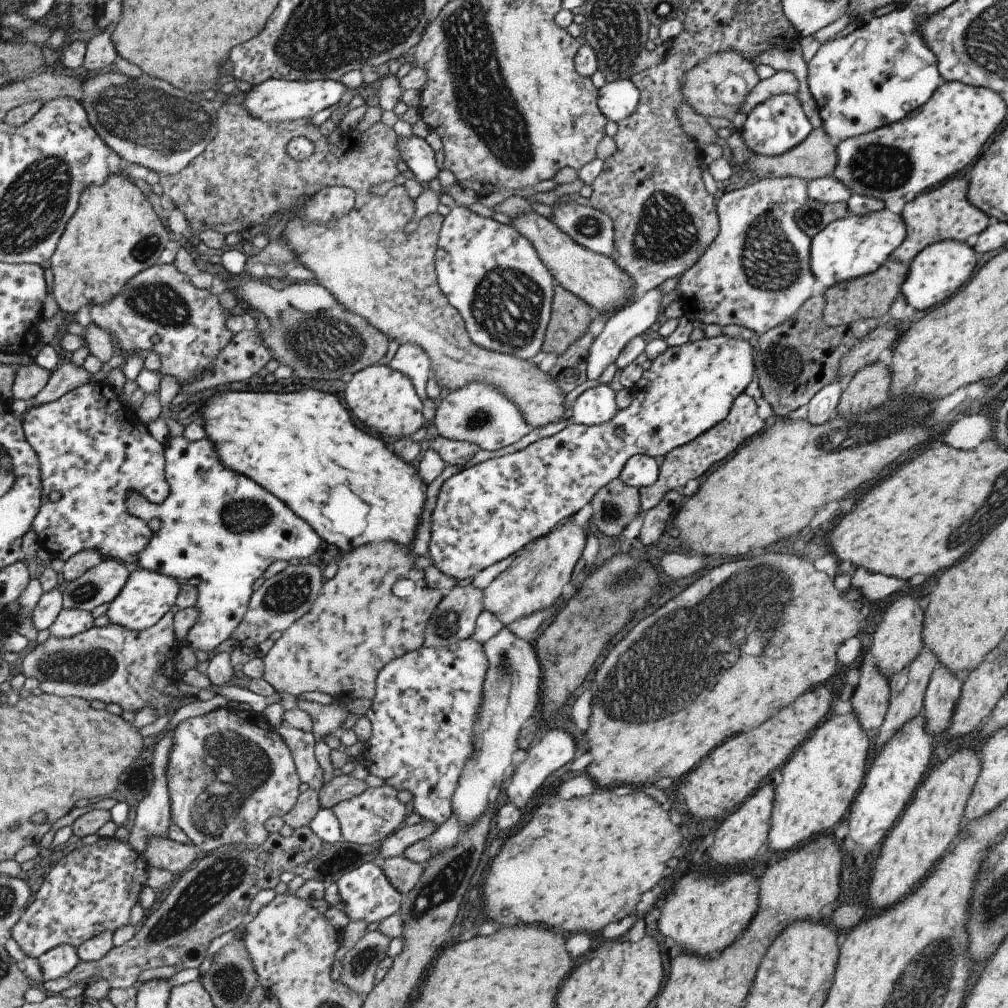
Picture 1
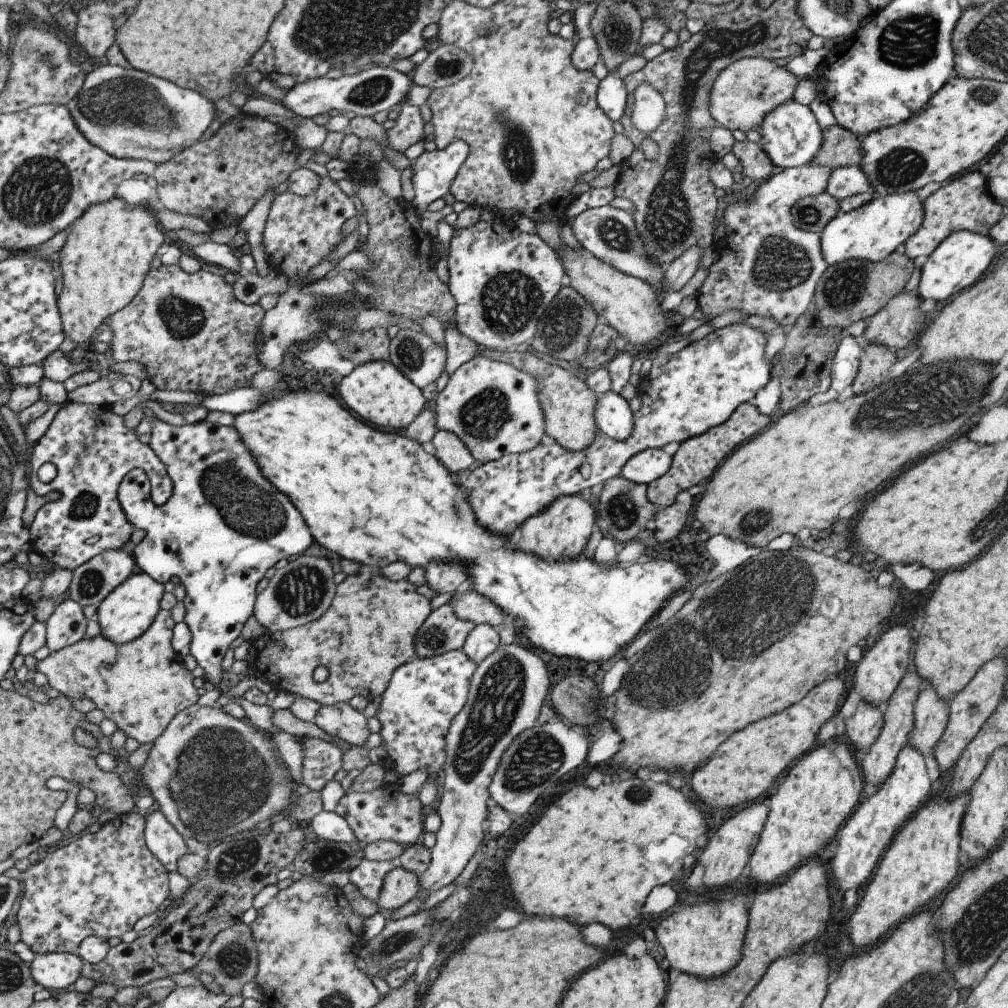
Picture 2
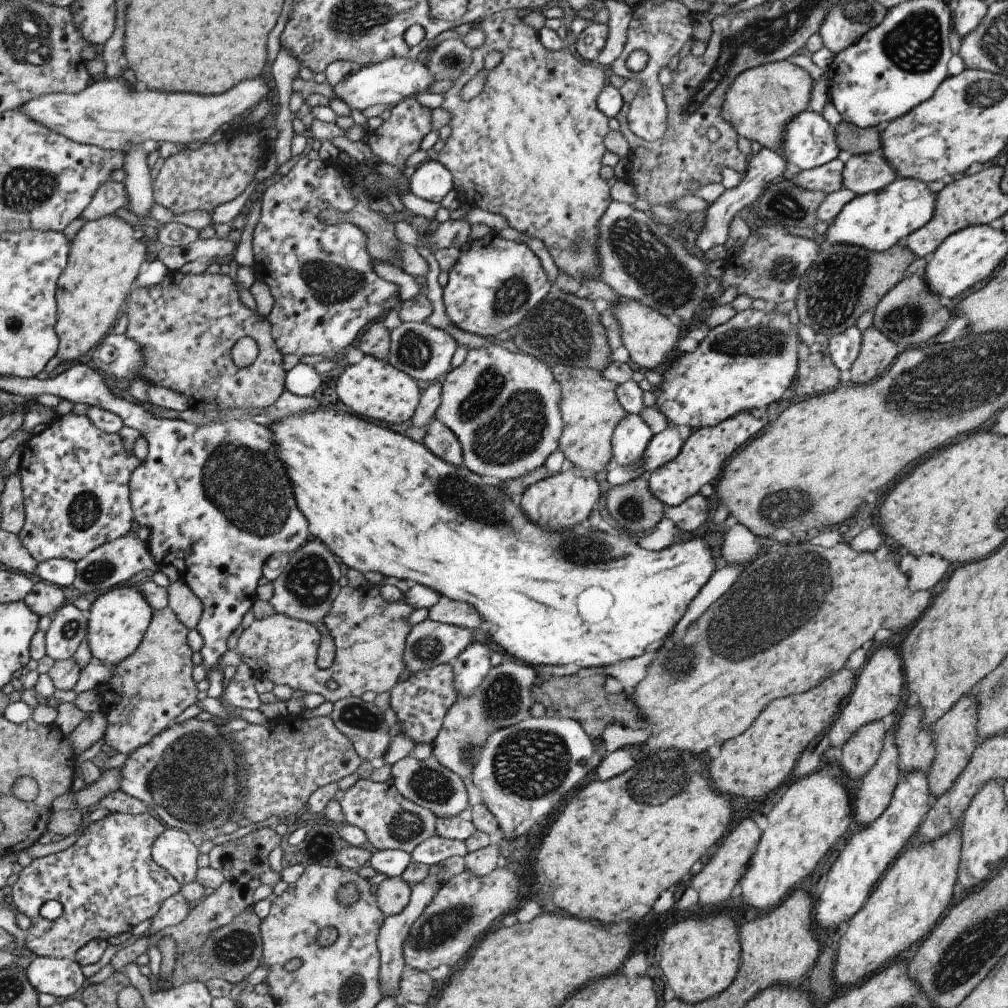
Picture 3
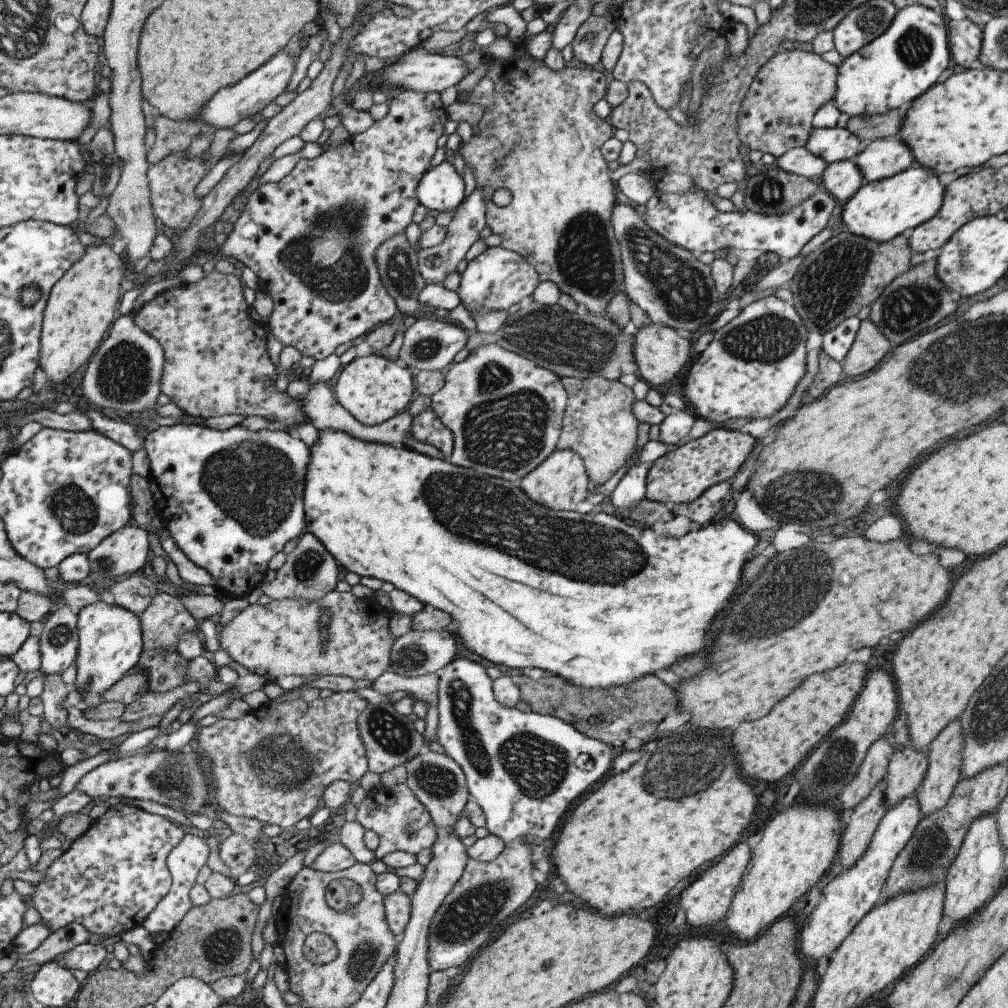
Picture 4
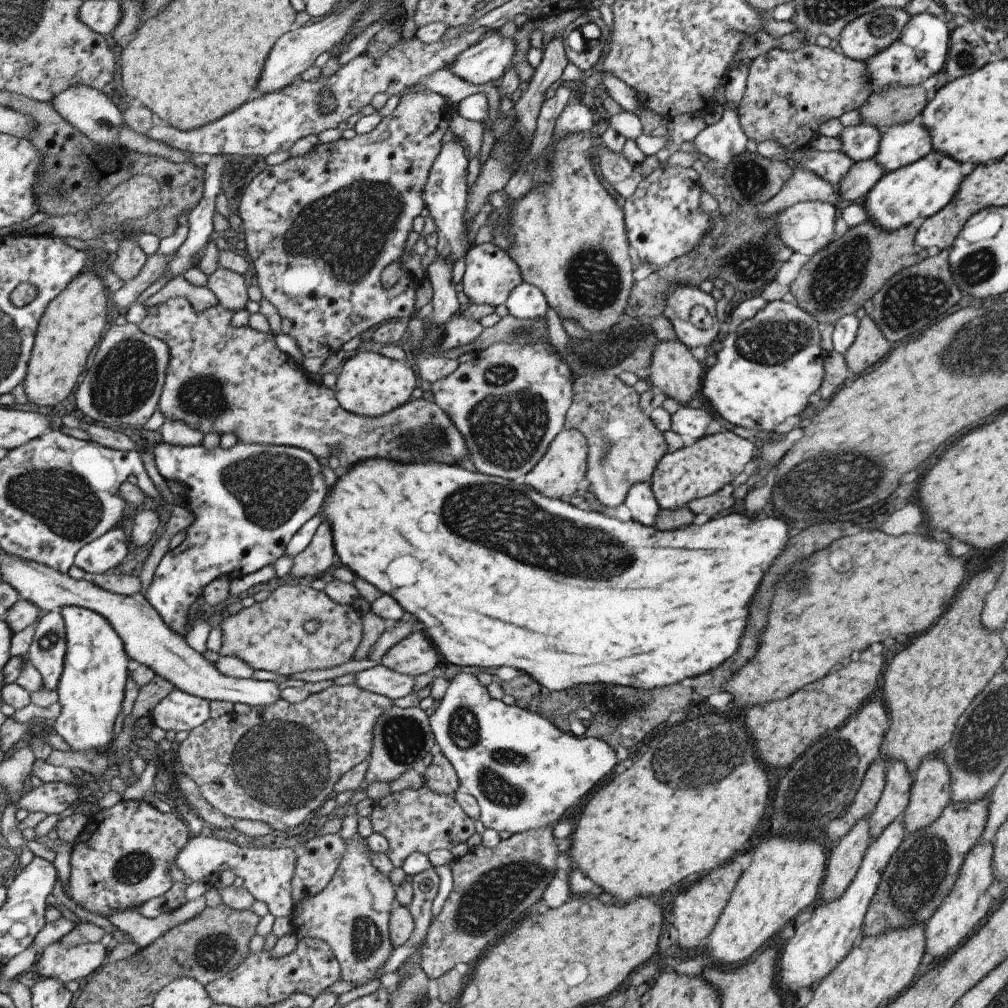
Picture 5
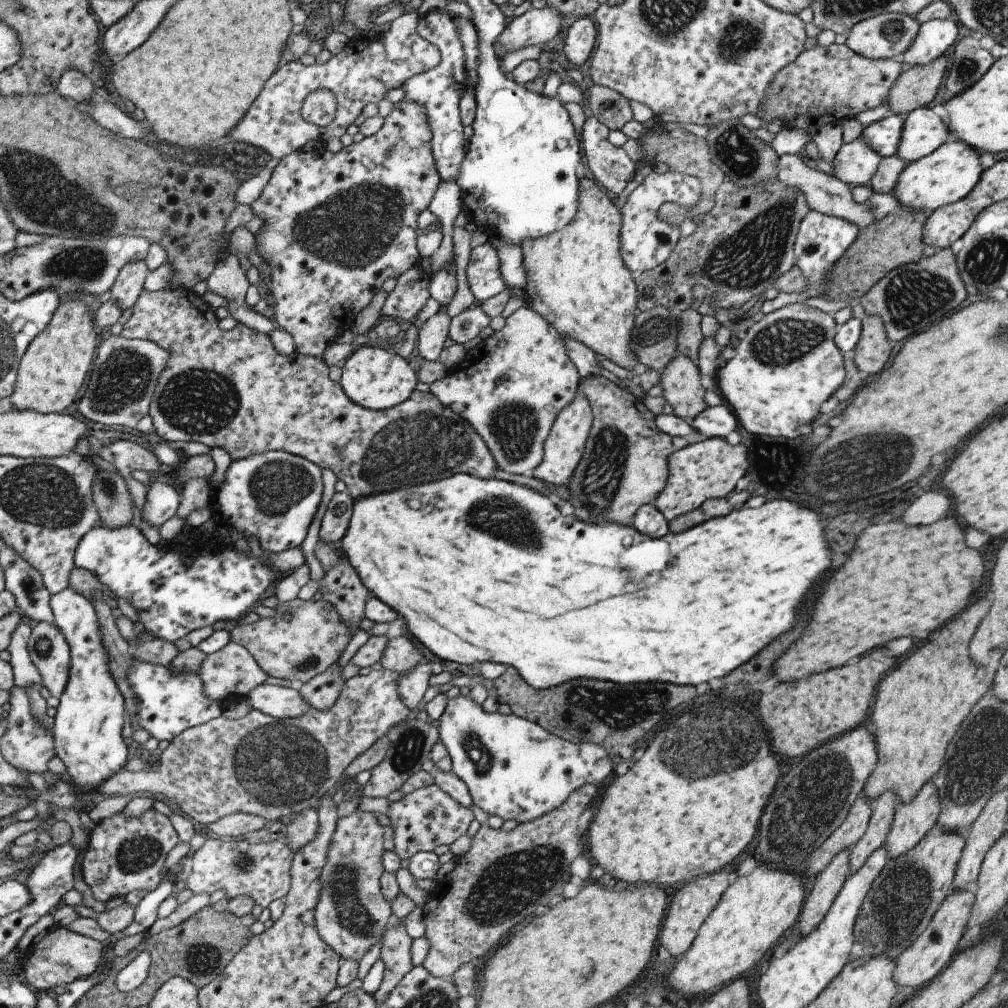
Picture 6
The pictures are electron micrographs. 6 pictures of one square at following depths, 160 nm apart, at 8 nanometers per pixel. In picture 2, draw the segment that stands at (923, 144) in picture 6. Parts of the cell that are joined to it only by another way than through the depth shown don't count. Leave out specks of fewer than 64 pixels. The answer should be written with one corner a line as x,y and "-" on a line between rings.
855,165
833,168
831,170
824,191
838,201
865,191
871,192
870,184
865,173

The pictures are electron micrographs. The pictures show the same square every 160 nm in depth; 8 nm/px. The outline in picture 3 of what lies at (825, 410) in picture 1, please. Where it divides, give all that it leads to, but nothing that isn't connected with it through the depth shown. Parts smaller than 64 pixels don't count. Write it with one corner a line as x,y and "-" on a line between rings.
854,325
828,338
827,352
839,372
847,372
853,365
859,352
860,337
861,332

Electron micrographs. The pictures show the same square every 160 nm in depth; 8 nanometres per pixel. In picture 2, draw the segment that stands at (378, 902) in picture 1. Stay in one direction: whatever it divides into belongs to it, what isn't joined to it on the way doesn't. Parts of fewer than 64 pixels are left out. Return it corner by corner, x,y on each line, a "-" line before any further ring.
363,858
348,871
348,882
359,890
360,898
376,902
385,873
397,865
397,861
368,861

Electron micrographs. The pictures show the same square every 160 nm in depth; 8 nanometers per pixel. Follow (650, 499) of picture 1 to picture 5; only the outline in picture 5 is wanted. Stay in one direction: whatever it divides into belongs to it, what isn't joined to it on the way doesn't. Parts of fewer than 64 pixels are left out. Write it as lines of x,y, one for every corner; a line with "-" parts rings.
722,429
720,433
699,437
691,446
665,453
654,468
649,484
659,509
672,511
689,501
706,497
729,484
743,472
743,466
757,456
757,449
749,440

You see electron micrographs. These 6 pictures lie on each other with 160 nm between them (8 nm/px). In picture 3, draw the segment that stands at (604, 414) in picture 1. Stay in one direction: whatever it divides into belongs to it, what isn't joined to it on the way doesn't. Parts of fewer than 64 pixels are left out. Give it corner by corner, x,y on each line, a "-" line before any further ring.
627,414
612,432
612,456
617,466
637,466
653,434
639,416

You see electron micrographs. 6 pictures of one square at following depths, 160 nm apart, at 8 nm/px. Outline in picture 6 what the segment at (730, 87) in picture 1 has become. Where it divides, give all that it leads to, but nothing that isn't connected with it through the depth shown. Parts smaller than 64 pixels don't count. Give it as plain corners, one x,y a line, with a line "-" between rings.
835,43
828,46
816,45
801,52
789,66
783,66
777,74
773,74
773,82
769,82
765,90
765,104
759,106
757,117
767,123
782,120
783,126
805,130
812,136
814,128
823,124
838,124
842,119
852,118
859,112
885,105
889,89
904,70
905,67
899,60
866,58
851,51
846,45

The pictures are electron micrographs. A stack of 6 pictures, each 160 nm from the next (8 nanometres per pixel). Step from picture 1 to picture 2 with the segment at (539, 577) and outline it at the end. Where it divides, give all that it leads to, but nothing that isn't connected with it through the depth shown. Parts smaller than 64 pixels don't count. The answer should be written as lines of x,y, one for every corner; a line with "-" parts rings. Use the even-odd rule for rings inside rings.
563,494
557,496
545,510
523,520
519,528
511,532
511,539
519,552
535,554
539,558
549,558
551,562
559,558
575,558
582,552
589,534
595,529
596,510
589,500
583,500
581,494
-
458,588
448,603
459,620
467,620
471,624
495,625
507,618
499,608
495,608
487,598
481,598
477,592
460,591

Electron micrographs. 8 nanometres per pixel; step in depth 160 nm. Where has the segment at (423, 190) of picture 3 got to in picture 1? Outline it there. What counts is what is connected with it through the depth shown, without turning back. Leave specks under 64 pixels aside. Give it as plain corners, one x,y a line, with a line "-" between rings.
416,135
406,138
396,136
394,147
398,150
399,160
403,160
417,182
429,182
437,176
439,170
435,167
434,152
424,138

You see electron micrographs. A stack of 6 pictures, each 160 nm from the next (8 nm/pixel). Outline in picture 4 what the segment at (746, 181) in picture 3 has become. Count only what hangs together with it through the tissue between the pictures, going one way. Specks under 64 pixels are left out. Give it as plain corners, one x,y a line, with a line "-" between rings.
805,147
787,150
773,161
772,166
783,172
805,178
820,177
822,170
826,169
826,163
818,156
811,154

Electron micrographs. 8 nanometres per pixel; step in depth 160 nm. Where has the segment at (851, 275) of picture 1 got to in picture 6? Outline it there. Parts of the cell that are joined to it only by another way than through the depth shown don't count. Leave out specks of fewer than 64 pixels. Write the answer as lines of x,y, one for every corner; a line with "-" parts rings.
954,139
947,141
928,156
907,163
890,192
891,196
895,196
902,208
923,210
929,216
937,208
965,198
971,188
977,186
979,176
983,174
979,159
979,152
975,152
973,146

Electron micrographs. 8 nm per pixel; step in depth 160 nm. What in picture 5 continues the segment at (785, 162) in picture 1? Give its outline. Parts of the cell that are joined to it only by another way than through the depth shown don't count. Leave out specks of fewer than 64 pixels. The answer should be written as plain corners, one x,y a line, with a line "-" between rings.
921,85
895,87
871,93
857,109
863,124
870,124
882,135
891,125
912,121
925,106
927,98

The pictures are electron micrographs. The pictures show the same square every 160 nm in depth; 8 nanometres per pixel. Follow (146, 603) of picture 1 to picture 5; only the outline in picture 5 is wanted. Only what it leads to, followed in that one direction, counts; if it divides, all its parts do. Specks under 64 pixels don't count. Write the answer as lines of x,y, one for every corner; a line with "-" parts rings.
65,607
61,614
68,632
68,653
57,688
62,710
52,723
53,730
70,744
72,750
93,748
102,752
115,739
115,720
121,714
133,660
127,652
126,642
110,619
83,607

